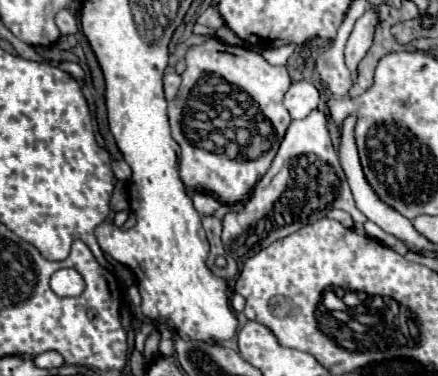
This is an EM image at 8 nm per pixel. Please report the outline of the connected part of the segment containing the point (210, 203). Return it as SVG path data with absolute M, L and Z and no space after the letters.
M194 192L192 196L192 202L194 202L194 208L200 216L210 216L218 210L220 202L212 196L212 194L204 194L204 192Z

